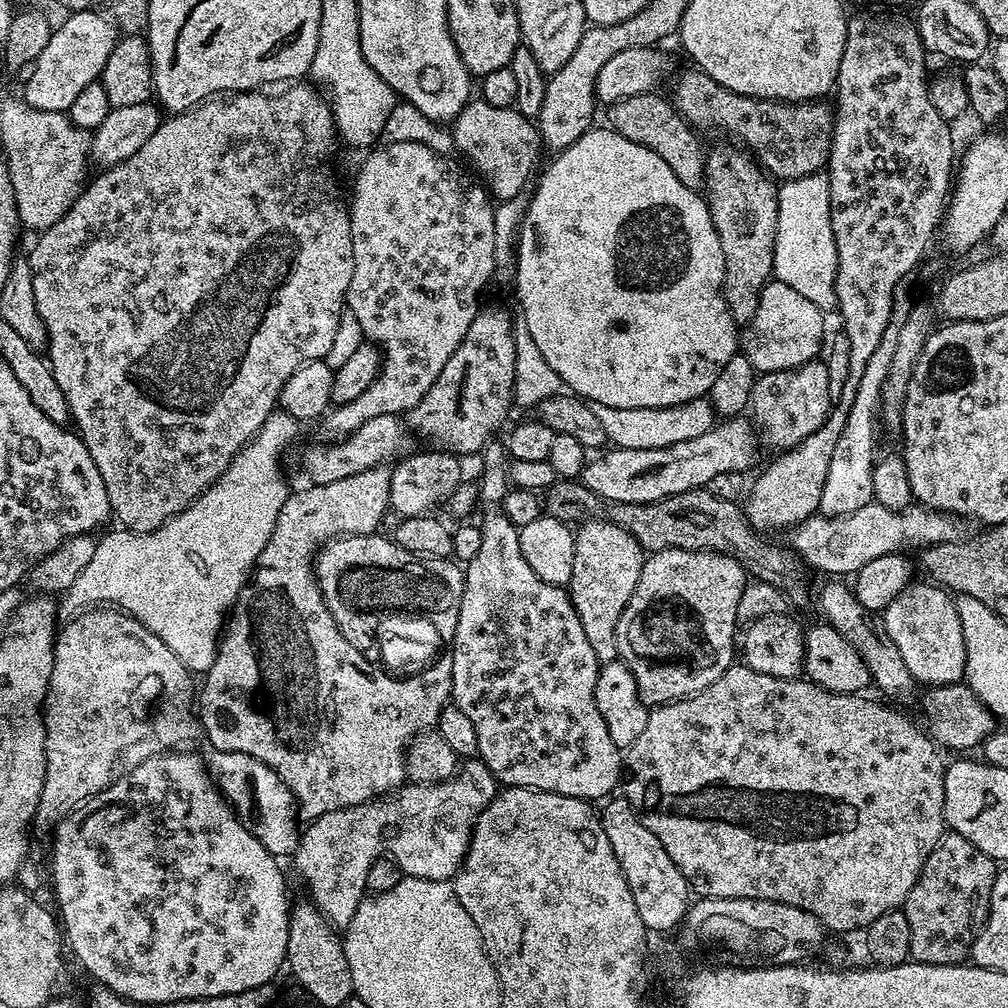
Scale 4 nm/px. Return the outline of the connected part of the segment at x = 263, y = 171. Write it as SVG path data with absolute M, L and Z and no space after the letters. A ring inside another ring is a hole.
M296 82L285 88L288 88L285 92L272 97L267 96L267 91L253 90L228 94L223 98L209 98L203 104L197 104L195 108L188 108L184 112L177 112L161 119L158 130L154 130L154 134L146 138L146 143L135 154L130 154L130 158L118 162L113 168L103 169L96 174L100 176L93 178L92 185L90 180L87 187L81 191L80 197L72 203L70 210L58 223L47 228L45 232L39 233L37 240L40 241L33 246L32 253L27 253L26 259L34 282L34 302L38 306L38 314L46 326L48 335L46 360L51 365L54 378L62 388L65 398L68 399L71 419L76 422L75 431L90 450L90 458L94 458L94 466L98 466L98 474L102 474L102 482L106 482L106 498L110 498L112 516L120 519L124 523L121 525L129 532L158 530L172 516L189 508L223 474L232 459L260 433L260 428L266 422L268 415L277 411L280 391L282 386L286 386L290 374L294 374L294 370L310 363L311 360L324 360L327 357L330 346L334 346L334 334L338 334L338 322L341 316L345 315L348 287L350 278L354 274L354 242L350 230L349 205L339 200L340 192L336 189L332 168L324 164L331 158L336 144L338 145L332 105L328 103L325 93L311 83Z

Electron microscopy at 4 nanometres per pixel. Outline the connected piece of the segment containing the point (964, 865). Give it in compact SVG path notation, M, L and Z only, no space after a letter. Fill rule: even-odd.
M949 831L940 837L936 848L926 858L920 871L918 882L905 898L902 911L906 914L906 922L910 922L911 959L918 964L963 964L969 959L972 943L980 929L988 921L990 894L996 881L997 861L992 860L974 842L962 838L957 832Z

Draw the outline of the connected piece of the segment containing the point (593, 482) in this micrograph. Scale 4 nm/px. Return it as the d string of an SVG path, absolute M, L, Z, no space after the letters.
M728 418L698 438L662 446L661 449L612 446L600 454L605 456L597 460L596 457L589 459L584 466L582 482L592 491L593 496L604 502L649 504L667 496L682 494L686 490L711 485L715 476L746 471L756 460L756 436L758 440L758 432L751 419Z

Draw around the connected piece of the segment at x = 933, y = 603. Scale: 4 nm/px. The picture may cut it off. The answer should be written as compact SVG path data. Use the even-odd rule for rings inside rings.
M913 582L900 592L884 608L882 617L886 626L886 634L890 634L894 646L902 653L902 662L906 662L906 670L910 670L913 681L924 683L924 686L938 684L959 684L964 680L964 663L966 662L966 646L962 626L958 618L955 599L945 589L935 583L919 584Z

